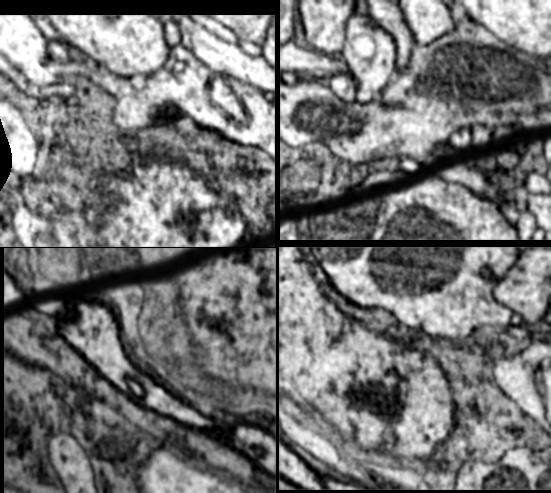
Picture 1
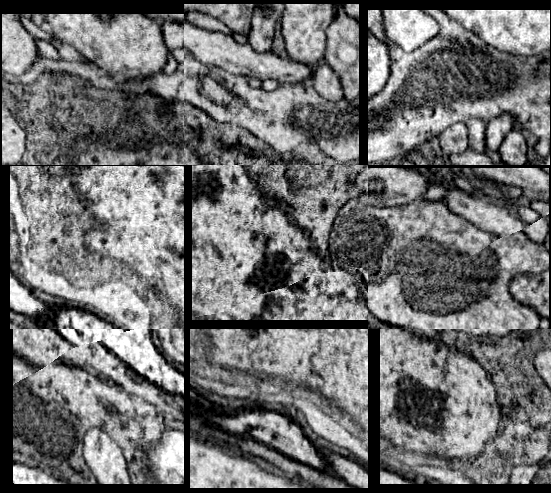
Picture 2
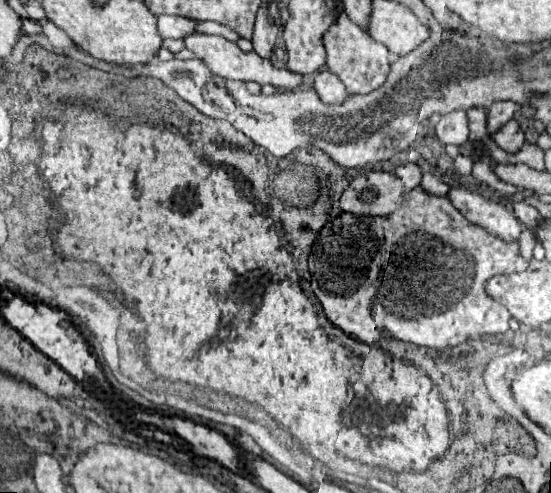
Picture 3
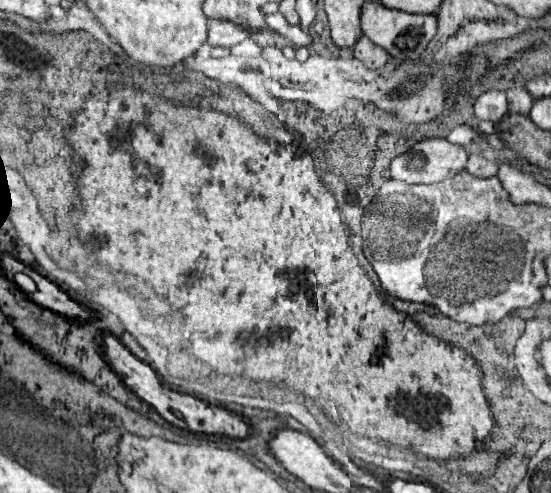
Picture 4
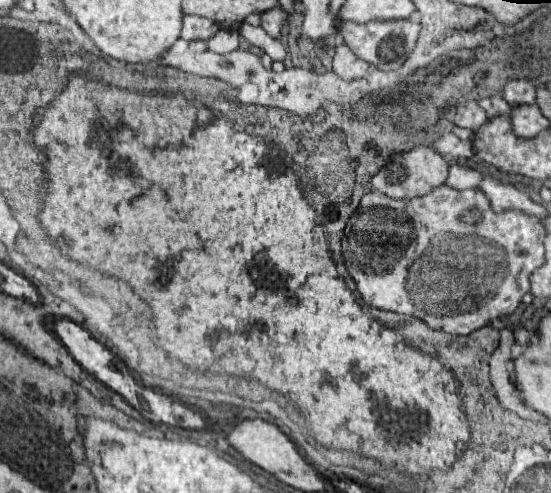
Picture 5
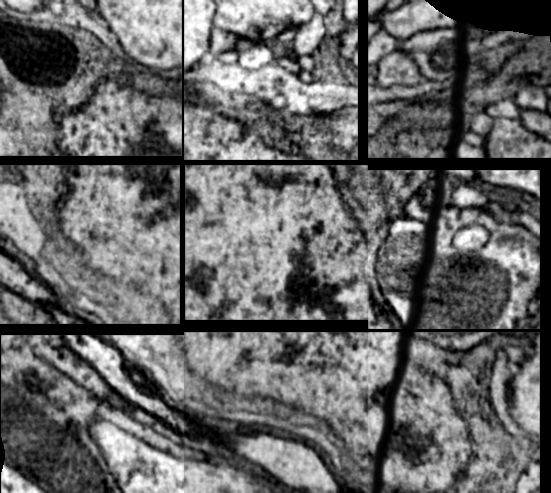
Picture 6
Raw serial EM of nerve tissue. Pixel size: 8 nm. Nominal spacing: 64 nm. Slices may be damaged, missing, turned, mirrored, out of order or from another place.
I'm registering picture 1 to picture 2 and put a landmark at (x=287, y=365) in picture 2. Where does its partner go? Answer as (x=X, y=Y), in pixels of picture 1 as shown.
(x=262, y=369)

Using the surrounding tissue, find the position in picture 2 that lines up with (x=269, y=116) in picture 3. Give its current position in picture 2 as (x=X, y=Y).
(x=269, y=110)

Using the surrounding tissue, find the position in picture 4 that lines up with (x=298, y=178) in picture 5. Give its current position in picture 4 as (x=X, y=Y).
(x=319, y=164)

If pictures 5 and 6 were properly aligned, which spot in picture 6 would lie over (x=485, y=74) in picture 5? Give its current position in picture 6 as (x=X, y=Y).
(x=497, y=85)

